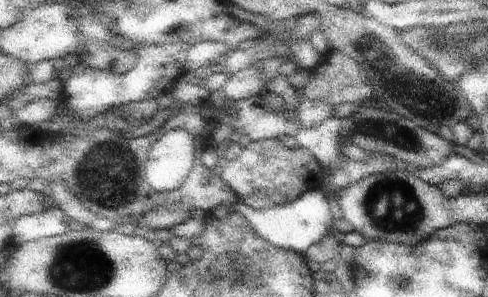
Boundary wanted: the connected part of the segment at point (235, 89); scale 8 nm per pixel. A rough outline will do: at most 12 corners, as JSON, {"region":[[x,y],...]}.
{"region":[[246,66],[221,88],[226,100],[255,98],[265,72]]}

